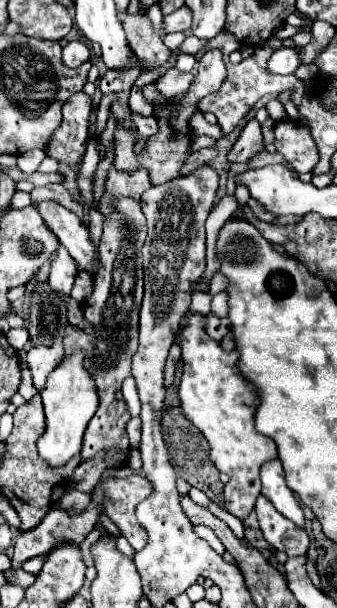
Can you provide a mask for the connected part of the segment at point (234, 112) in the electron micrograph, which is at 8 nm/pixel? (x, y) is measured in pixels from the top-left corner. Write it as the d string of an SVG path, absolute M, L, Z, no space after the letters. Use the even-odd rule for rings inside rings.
M220 32L218 34L218 44L212 44L212 48L218 48L224 56L224 62L226 62L226 68L228 68L228 76L224 80L224 84L220 86L218 92L212 92L212 96L206 96L202 102L198 102L198 108L200 112L212 112L216 114L218 118L218 124L220 128L224 130L224 134L230 134L238 124L240 120L246 116L246 112L250 108L254 108L254 104L258 102L258 98L262 98L264 94L270 94L270 92L284 92L284 90L292 90L292 102L298 106L304 98L304 86L302 82L296 78L296 76L276 76L272 72L268 72L268 56L272 56L272 50L268 44L260 44L256 46L256 52L254 56L242 60L240 64L232 64L228 60L228 54L236 50L236 38L230 34L230 32Z

